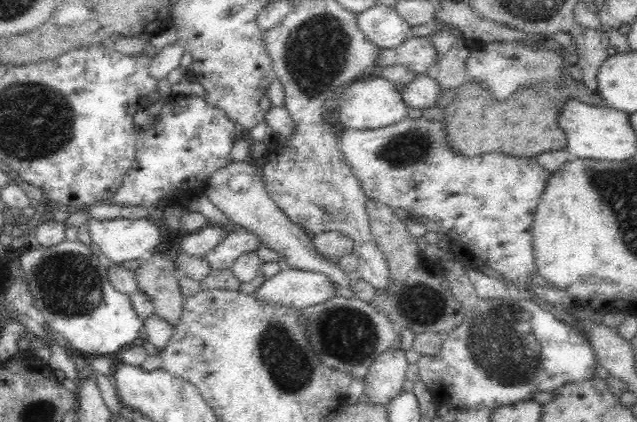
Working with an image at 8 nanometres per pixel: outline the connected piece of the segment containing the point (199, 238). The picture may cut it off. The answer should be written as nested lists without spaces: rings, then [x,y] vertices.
[[[205,225],[196,232],[183,235],[178,243],[179,249],[193,258],[205,258],[225,235],[226,227]]]

